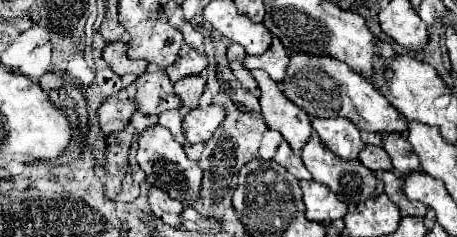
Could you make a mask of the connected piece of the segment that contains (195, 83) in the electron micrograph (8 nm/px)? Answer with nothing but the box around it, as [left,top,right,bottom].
[174,76,206,110]

